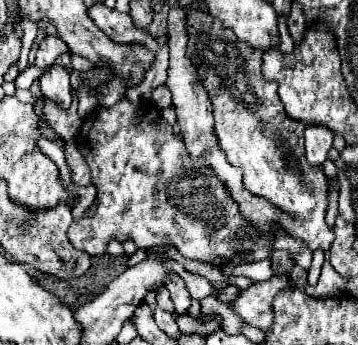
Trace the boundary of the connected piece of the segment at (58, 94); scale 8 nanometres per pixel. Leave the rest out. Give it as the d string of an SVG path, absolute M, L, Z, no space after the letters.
M53 64L47 72L43 72L39 82L41 82L41 92L45 98L53 100L63 110L69 110L69 106L71 106L71 84L69 84L69 74L63 66Z

